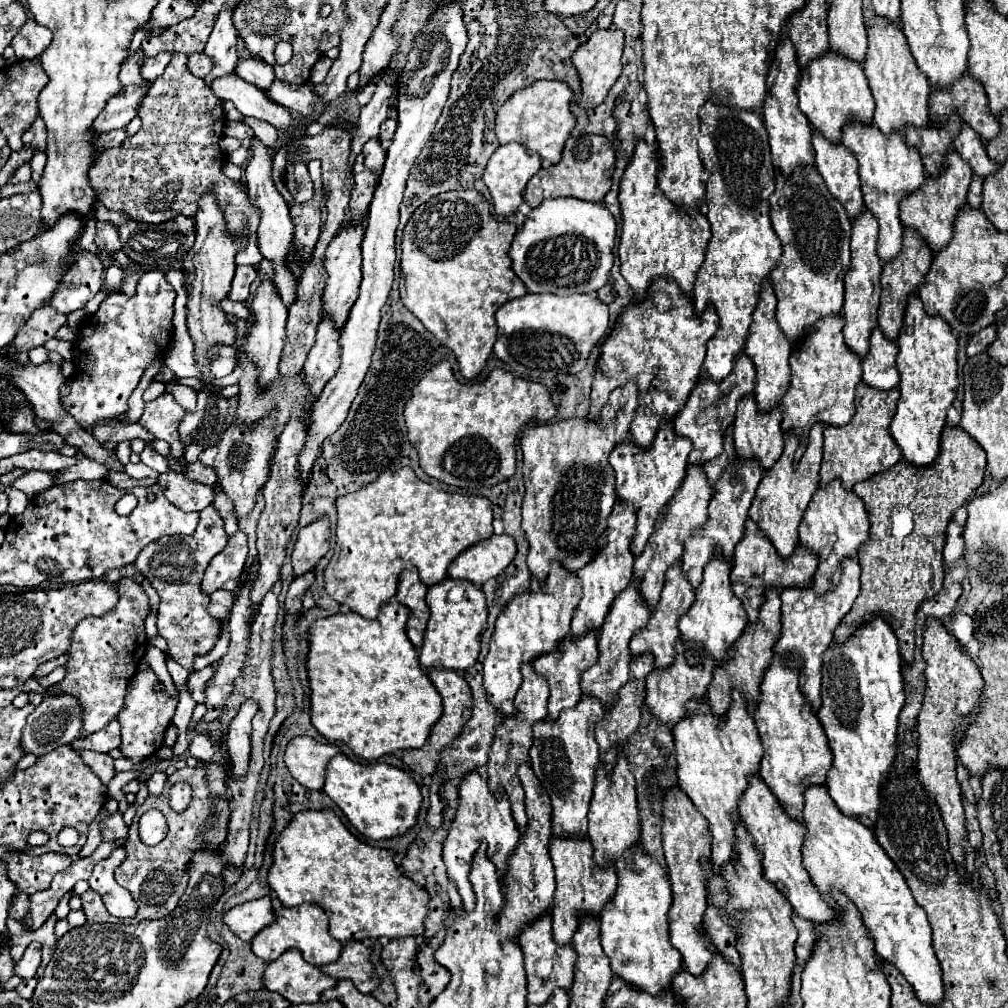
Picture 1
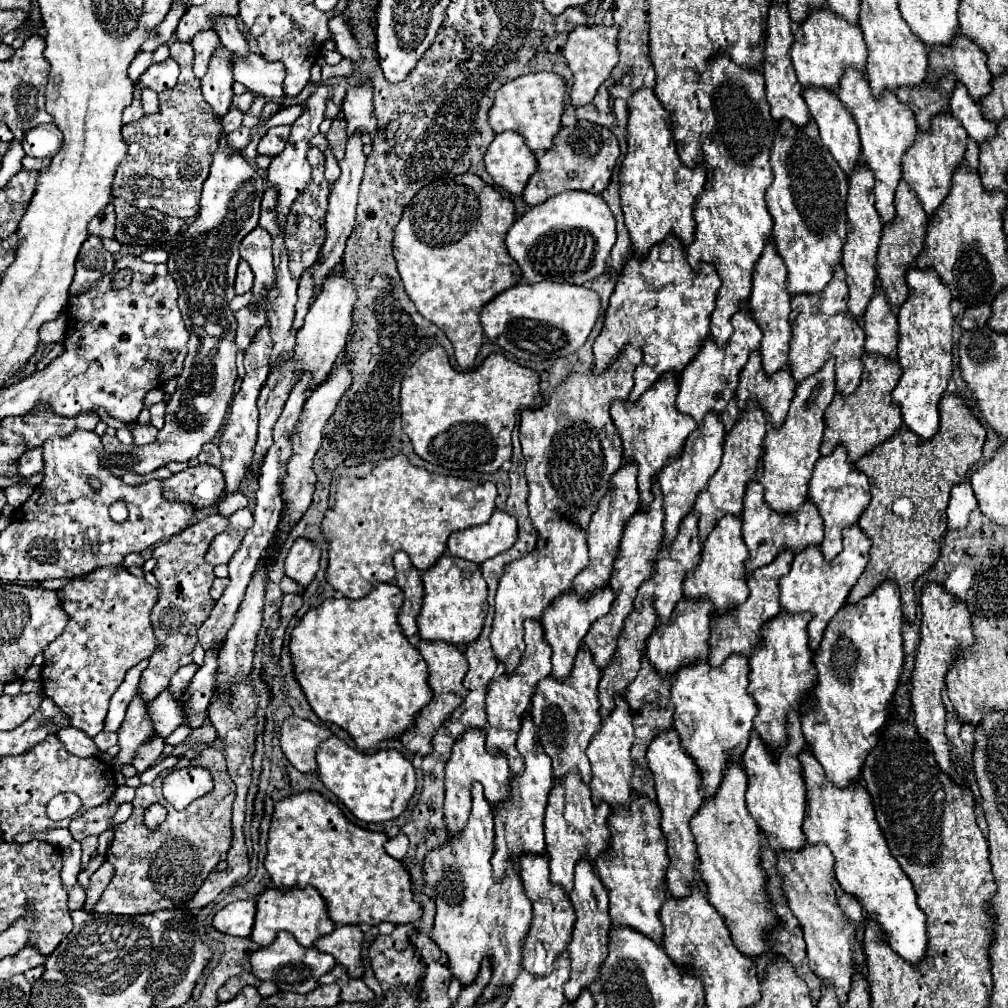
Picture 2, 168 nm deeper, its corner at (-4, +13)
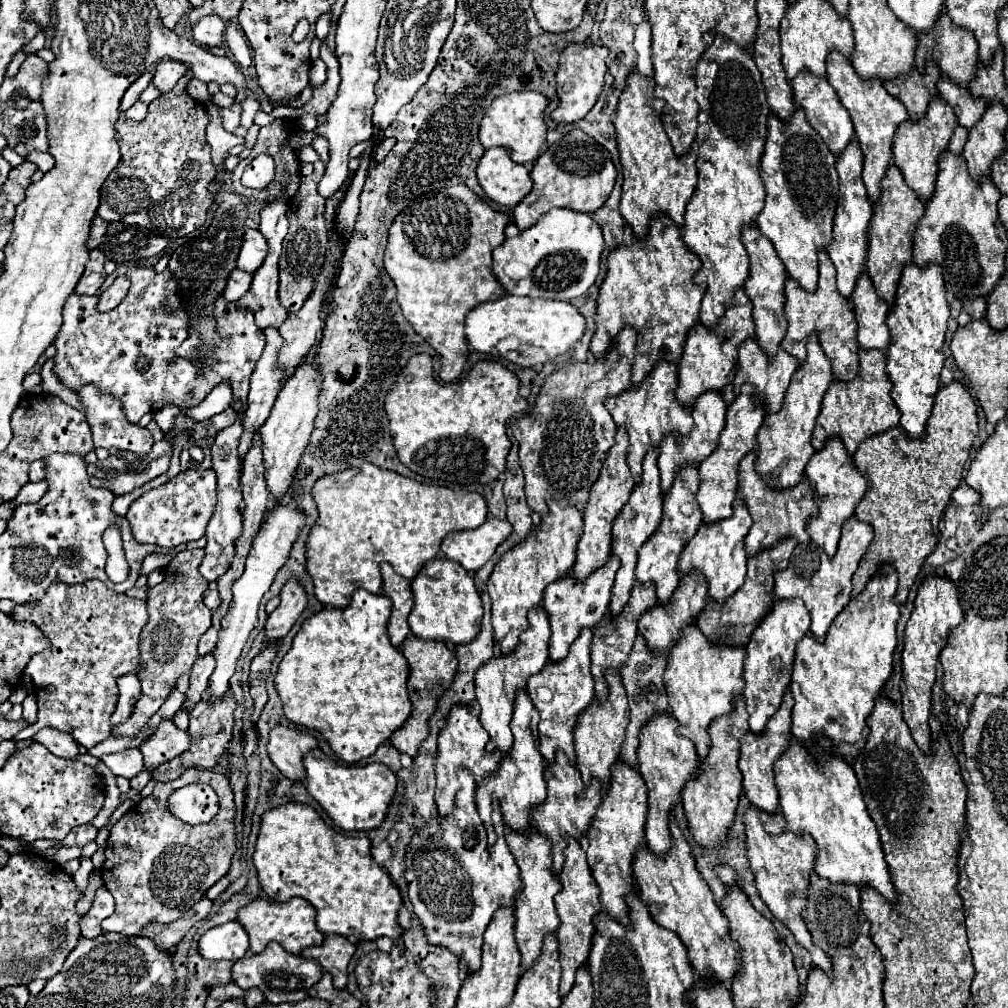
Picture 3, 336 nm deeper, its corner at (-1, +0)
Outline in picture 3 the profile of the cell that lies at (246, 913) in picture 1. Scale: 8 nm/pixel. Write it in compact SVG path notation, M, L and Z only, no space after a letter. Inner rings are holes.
M239 921L217 925L205 931L199 939L199 953L207 959L239 961L249 949L247 931Z

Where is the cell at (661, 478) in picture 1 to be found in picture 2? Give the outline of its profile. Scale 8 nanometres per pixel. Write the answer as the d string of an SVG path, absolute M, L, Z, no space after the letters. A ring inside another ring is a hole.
M672 372L662 374L654 386L650 386L636 402L630 400L612 400L612 420L620 430L624 444L624 460L634 460L638 464L638 490L640 490L640 506L648 506L652 502L652 476L656 476L668 458L678 456L690 432L698 428L692 416L684 416L674 400L678 394L678 382Z

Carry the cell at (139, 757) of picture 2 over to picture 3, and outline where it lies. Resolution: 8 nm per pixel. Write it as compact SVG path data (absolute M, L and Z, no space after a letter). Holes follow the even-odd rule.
M139 747L125 749L121 753L103 755L101 761L111 769L113 775L121 775L125 779L133 779L143 769L143 757L141 757Z

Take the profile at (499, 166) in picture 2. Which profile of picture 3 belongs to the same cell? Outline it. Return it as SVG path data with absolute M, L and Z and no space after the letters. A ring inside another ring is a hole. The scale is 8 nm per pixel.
M501 147L485 151L477 165L477 179L487 197L505 207L515 207L533 187L525 165L511 161Z

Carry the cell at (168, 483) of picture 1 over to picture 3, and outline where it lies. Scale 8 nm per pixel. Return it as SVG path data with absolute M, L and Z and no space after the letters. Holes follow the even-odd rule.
M195 469L179 473L167 485L143 493L125 515L131 531L141 543L155 543L163 549L195 541L205 535L209 517L217 503L217 481L213 469Z

